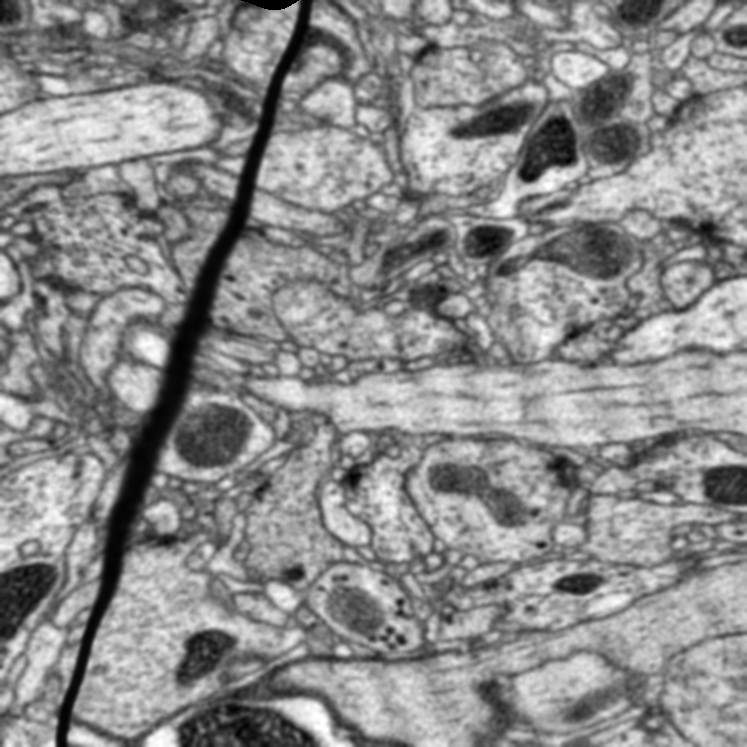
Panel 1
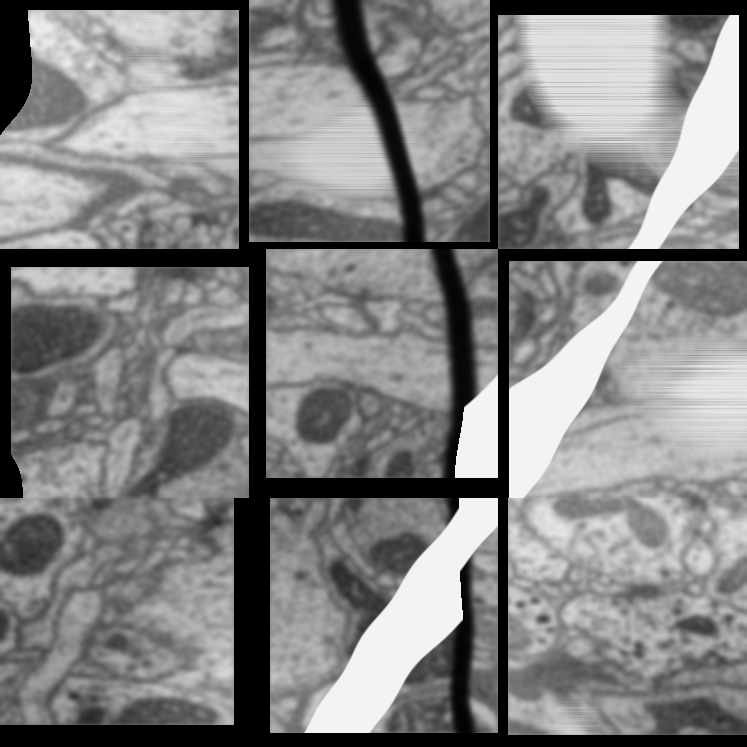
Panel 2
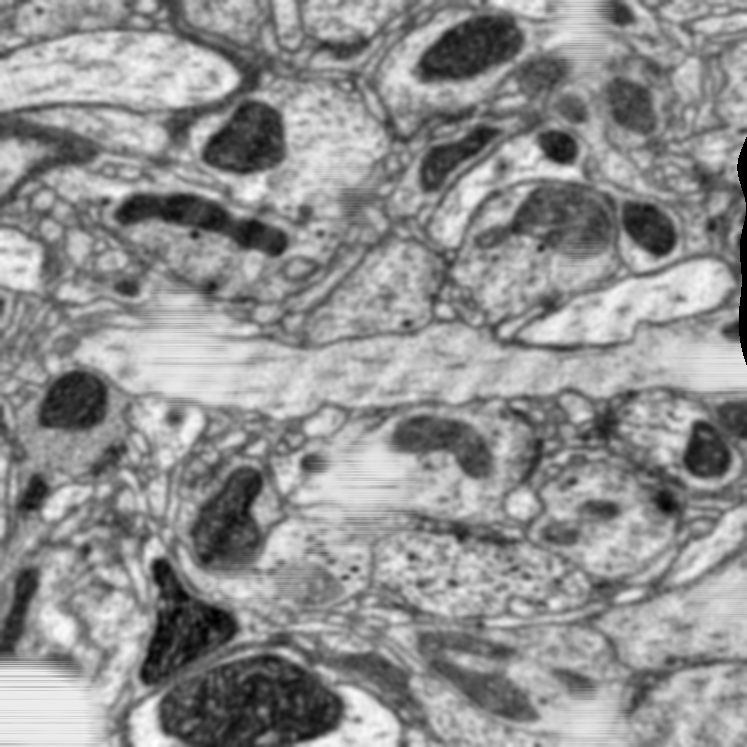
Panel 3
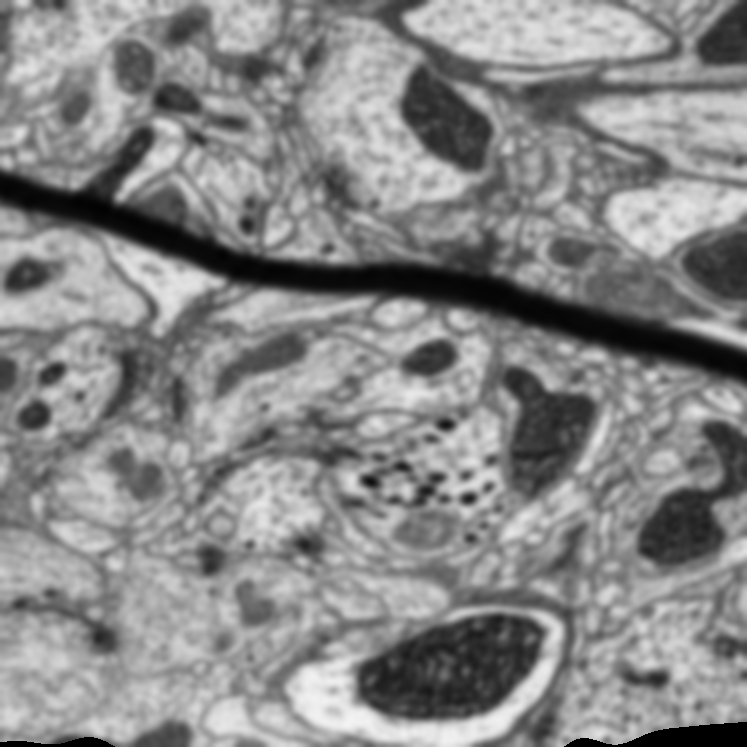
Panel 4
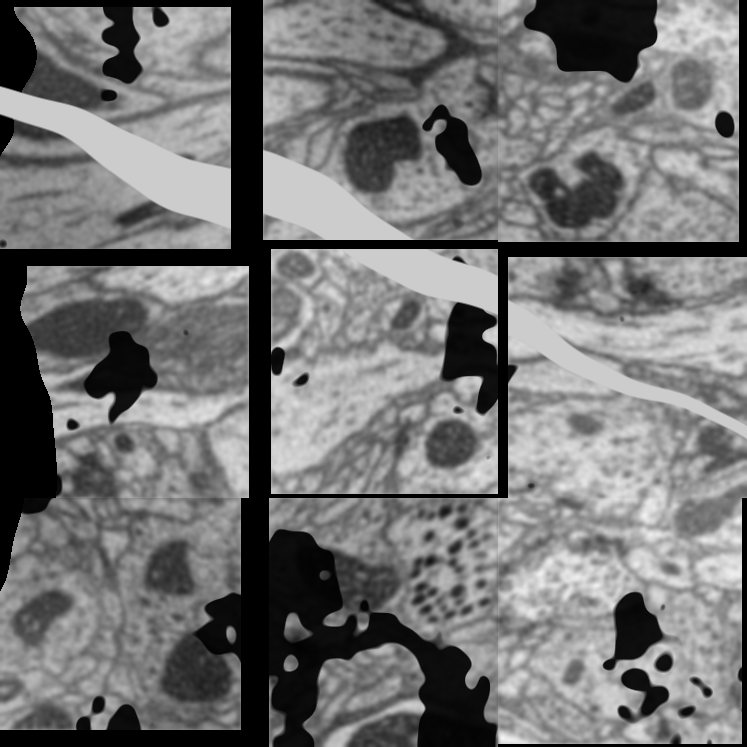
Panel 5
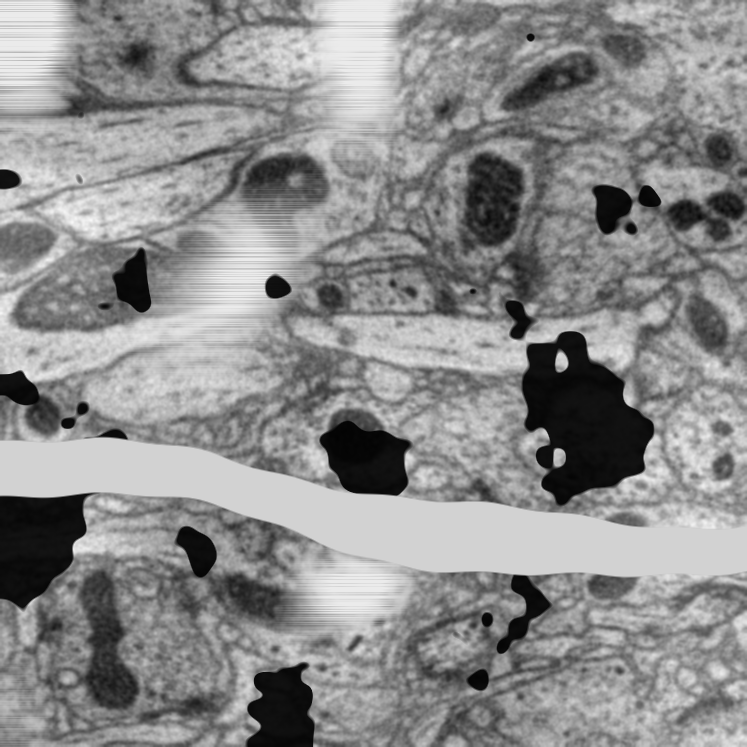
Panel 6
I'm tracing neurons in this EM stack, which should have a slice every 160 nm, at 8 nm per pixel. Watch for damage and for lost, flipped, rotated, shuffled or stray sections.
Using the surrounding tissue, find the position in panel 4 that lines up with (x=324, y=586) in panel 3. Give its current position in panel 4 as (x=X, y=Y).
(x=400, y=531)

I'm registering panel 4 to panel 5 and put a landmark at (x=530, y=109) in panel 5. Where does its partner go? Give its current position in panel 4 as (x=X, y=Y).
(x=263, y=77)

